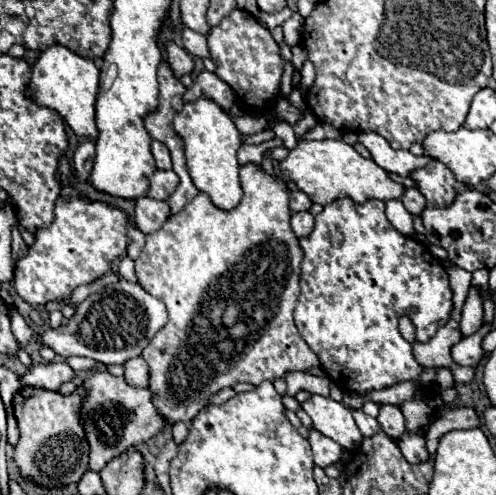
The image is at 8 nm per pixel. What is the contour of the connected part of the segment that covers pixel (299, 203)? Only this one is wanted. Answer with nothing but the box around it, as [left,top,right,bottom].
[290,190,312,214]

